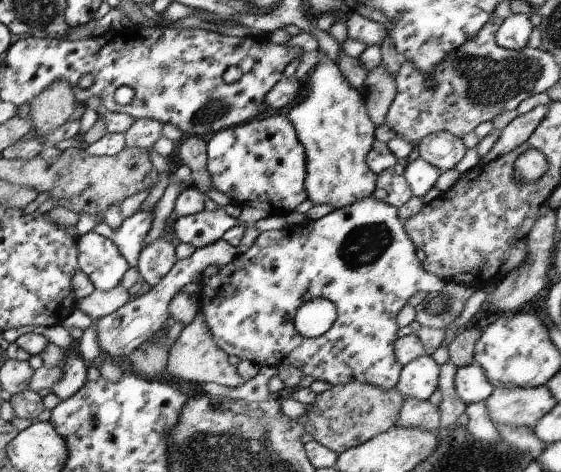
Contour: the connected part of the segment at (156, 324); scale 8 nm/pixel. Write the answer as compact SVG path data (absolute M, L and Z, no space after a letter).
M222 238L214 243L199 247L195 252L184 259L176 259L169 272L144 295L125 302L115 312L102 316L94 321L97 332L97 344L100 352L108 358L131 354L145 340L153 337L163 326L166 326L168 317L168 304L175 293L188 282L196 282L207 266L216 266L222 271L236 254L236 247L227 244Z

